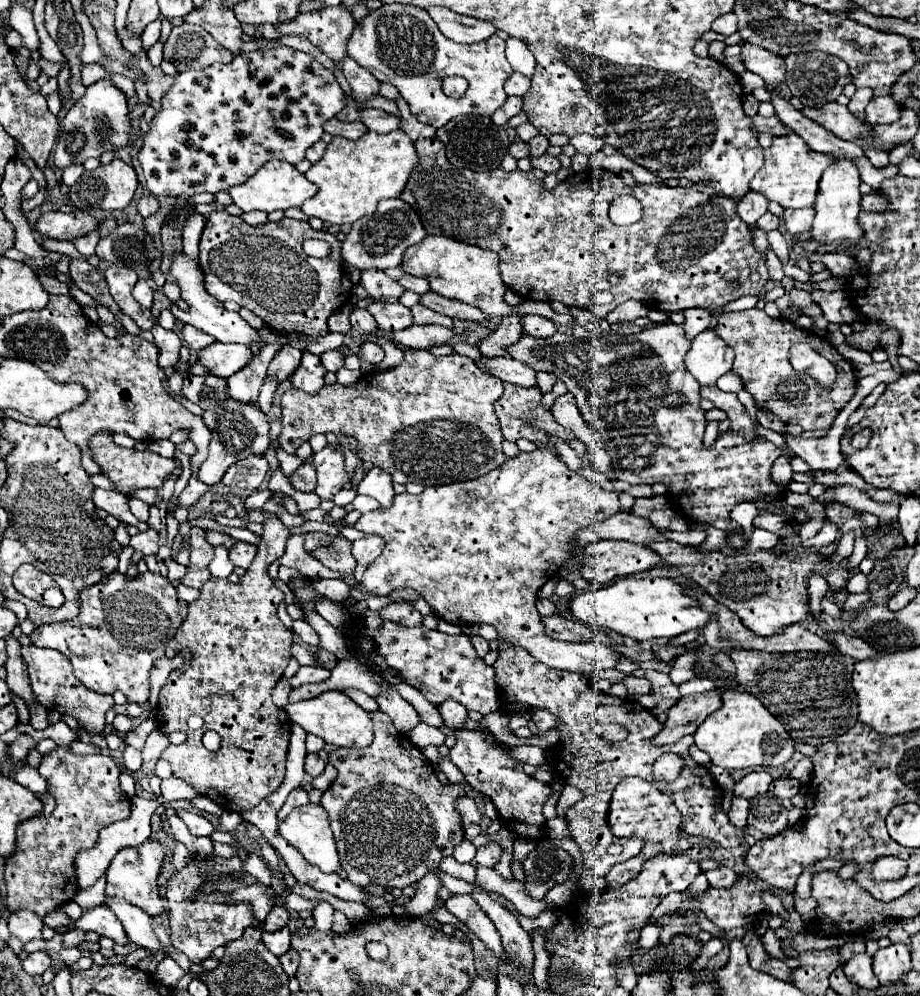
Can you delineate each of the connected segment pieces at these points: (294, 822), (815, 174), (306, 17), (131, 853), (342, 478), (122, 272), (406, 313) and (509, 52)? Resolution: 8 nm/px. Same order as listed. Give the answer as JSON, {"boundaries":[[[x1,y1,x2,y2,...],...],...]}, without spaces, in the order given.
{"boundaries":[[[322,805,296,807,286,821,280,823,280,835,296,847,310,865,316,865,324,873,340,869,336,841,328,823,328,813]],[[788,133,784,137,774,137,770,149,764,151,764,167,750,181,750,189,766,195,770,201,780,203,784,209,804,209,812,207,818,193,818,181,826,167,830,167,834,159,824,153,814,153,808,145,796,135]],[[338,5,314,13,298,13,298,17,284,21,278,29,282,35,304,35,330,59,340,61,346,55,346,43,354,25,352,11]],[[148,839,146,843,138,847,124,847,118,851,118,855,112,859,108,871,106,871,106,895,122,897,128,903,144,909,148,915,162,915,164,913,164,901,158,893,158,877,164,863,164,857,168,855,168,849,164,843]],[[326,445,314,455,314,469,318,475,316,495,320,499,334,499,334,495,350,483,344,461,346,457,342,445]],[[110,265,106,269,106,281,108,281,108,289,110,289,110,295,114,297,114,301,118,303,118,307,130,315,136,325,140,329,150,329,154,325,154,317,150,311,142,309,134,297,132,297,132,287,136,285,138,277,132,269,128,267,116,267,116,265]],[[374,301,368,305,368,311,374,315,380,331,386,331,386,333,396,329,406,329,412,325,410,309,398,301,392,301,392,303]],[[510,37,506,41,506,57,508,57,514,71,518,71,526,77,532,77,534,67,536,67,536,59,534,59,534,55,530,53,528,45,522,39]]]}

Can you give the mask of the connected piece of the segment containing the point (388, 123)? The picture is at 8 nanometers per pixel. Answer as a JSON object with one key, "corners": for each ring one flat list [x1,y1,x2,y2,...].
{"corners":[[363,108,362,113,360,113,360,121,370,131,378,131,378,133,390,133,390,131,400,129,400,125,402,125,400,115,392,115,392,113,375,108]]}

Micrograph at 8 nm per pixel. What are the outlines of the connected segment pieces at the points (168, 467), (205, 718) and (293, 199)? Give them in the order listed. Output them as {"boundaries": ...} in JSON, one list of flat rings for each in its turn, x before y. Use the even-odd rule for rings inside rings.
{"boundaries":[[[100,431,98,435,94,435,90,441,90,449,92,449,94,461,102,467,102,473,106,473,116,483,118,491,124,495,128,495,130,489,138,489,138,487,154,487,154,489,162,487,168,475,176,469,174,459,166,459,150,449,136,451,136,449,124,449,124,447,114,445,112,435,108,431]],[[270,517,262,525,262,543,258,545,254,563,240,579,240,585,234,585,228,579,212,577,202,585,200,597,188,605,188,617,180,625,174,639,168,641,166,657,174,657,180,649,188,647,192,649,194,659,192,663,186,663,168,675,166,685,160,689,160,703,156,707,156,727,164,731,164,735,170,735,174,731,188,735,184,743,168,745,162,753,162,759,172,765,174,777,180,777,186,783,194,785,202,795,210,797,226,811,234,811,234,805,238,809,256,807,262,799,266,799,282,785,292,729,292,721,288,719,286,711,276,707,270,697,270,691,288,665,292,633,280,623,276,615,276,605,284,601,284,593,268,577,270,563,284,555,290,531,278,517],[208,729,218,731,222,737,222,747,218,753,206,751,206,747,202,745,202,735]],[[268,161,266,165,262,165,254,177,250,177,246,183,238,185,238,187,230,187,228,189,234,205,238,205,244,213,248,211,264,211,264,213,272,213,276,209,290,209,290,207,300,207,306,199,314,197,318,193,318,187,314,183,310,183,294,165,286,163,286,161]]]}

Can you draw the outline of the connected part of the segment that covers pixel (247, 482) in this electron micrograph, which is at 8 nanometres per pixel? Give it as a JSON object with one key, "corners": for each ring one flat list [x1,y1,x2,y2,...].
{"corners":[[250,455,250,457,234,463,222,477,222,483,232,489,256,489,266,479,266,473,268,473,266,457]]}

